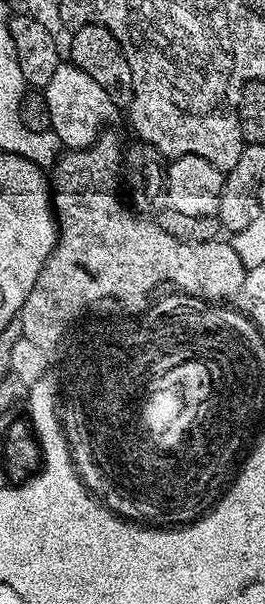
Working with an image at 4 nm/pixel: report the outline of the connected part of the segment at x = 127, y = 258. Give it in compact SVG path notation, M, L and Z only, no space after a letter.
M107 131L96 137L95 142L88 149L72 149L64 152L53 166L55 174L52 172L49 177L49 185L53 190L53 209L61 222L61 232L55 250L48 257L41 275L37 275L37 283L33 283L33 291L29 291L25 303L19 311L17 321L18 324L23 324L22 336L33 339L33 343L41 343L41 346L45 345L45 347L53 349L53 353L55 353L55 349L63 349L63 341L67 341L67 345L71 345L71 341L79 341L79 337L83 337L81 327L73 325L73 321L65 321L63 313L75 311L75 317L79 317L81 309L87 309L87 313L91 313L91 317L99 317L99 325L115 325L115 321L151 321L151 313L155 313L155 309L159 309L159 305L163 305L163 301L167 301L167 305L175 305L175 313L179 313L179 309L195 309L195 305L191 305L192 302L199 302L199 305L203 305L203 309L219 309L219 313L232 313L237 308L241 283L245 283L245 275L248 270L242 265L240 256L237 255L230 242L226 240L223 242L223 239L201 244L181 242L165 233L154 220L135 213L122 196L118 197L118 193L121 193L121 145L119 149L119 137L111 132L115 131Z

